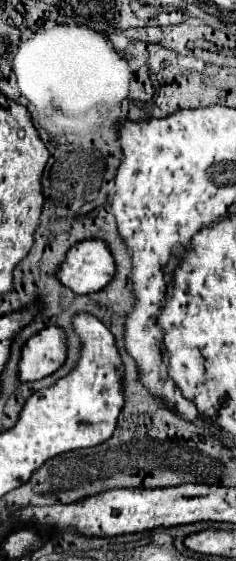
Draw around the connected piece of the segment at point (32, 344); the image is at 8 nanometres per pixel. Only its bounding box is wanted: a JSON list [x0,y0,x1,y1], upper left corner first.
[18,328,66,382]

